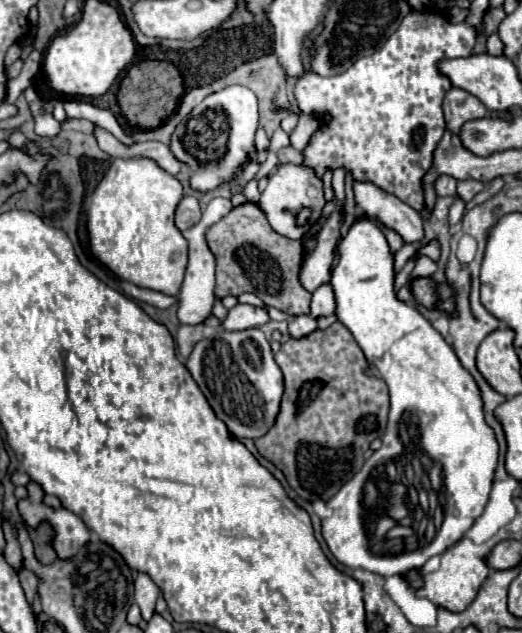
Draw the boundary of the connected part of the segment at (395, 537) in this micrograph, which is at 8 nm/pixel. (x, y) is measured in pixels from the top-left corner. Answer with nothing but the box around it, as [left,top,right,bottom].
[323,215,499,577]

